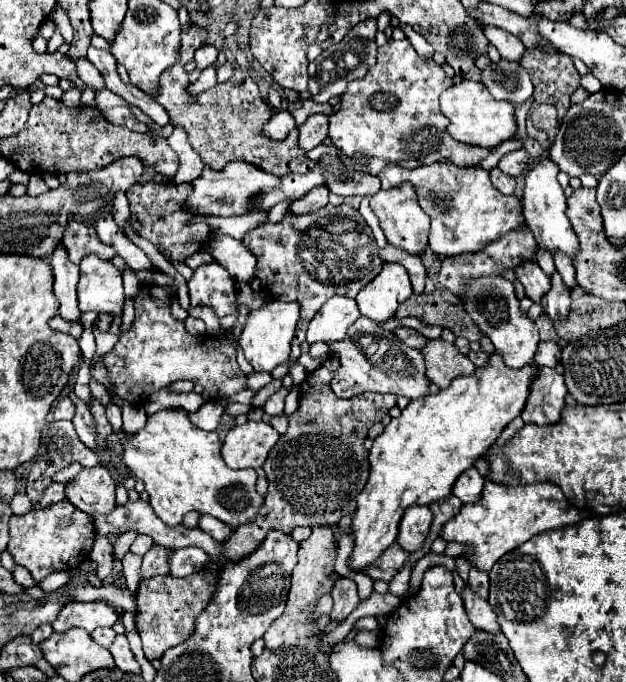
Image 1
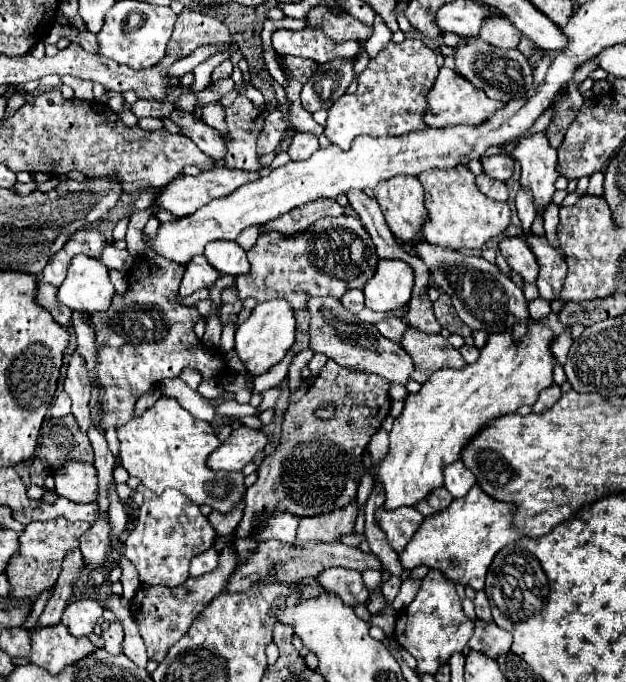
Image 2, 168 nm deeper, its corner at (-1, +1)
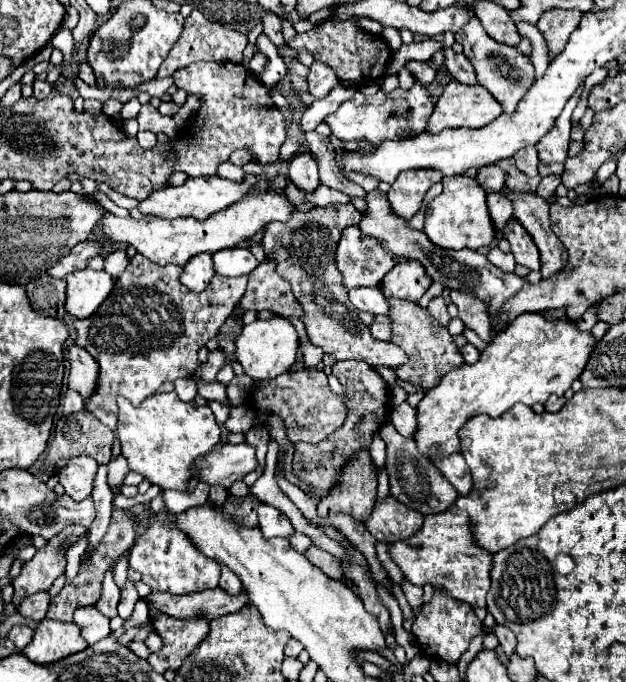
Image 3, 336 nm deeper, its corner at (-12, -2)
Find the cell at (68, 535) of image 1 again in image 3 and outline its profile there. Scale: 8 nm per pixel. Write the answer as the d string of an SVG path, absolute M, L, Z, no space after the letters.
M68 525L60 535L54 535L46 547L38 549L36 555L22 565L20 575L14 579L14 597L12 603L18 607L26 597L36 595L40 591L48 591L52 583L64 575L66 569L66 549L78 543L88 533L86 527Z

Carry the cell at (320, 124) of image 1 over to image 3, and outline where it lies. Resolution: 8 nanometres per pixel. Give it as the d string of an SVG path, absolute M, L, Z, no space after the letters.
M310 151L294 155L292 161L290 161L290 173L288 173L288 177L292 179L292 183L298 189L302 189L302 191L314 191L320 185L316 155L312 155Z

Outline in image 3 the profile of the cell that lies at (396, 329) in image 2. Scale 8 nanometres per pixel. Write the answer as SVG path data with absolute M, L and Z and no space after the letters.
M378 315L376 321L370 325L370 331L376 339L380 341L390 341L392 339L392 321L386 319L384 315Z

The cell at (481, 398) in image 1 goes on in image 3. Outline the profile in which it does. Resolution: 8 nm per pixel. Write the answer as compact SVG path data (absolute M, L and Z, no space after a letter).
M540 313L518 315L504 331L500 331L500 335L492 339L476 365L464 363L424 393L416 409L416 447L420 447L420 453L426 457L430 457L428 451L432 447L438 447L440 455L458 453L458 431L468 419L480 413L502 415L516 403L534 405L546 403L550 395L564 395L572 381L584 371L594 343L596 339L590 333L580 333L566 317L548 321Z

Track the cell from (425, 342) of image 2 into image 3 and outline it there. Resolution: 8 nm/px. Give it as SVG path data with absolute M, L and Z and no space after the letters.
M390 299L390 319L392 319L392 343L400 345L404 353L410 357L406 365L394 369L402 381L420 385L422 389L428 391L440 383L442 375L464 365L464 357L460 355L454 337L448 333L446 327L440 327L440 323L436 323L436 319L432 319L432 315L428 315L428 311L422 309L418 303Z

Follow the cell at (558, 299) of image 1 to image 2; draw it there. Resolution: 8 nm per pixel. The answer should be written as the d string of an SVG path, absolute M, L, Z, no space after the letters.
M527 232L527 244L531 248L531 252L535 254L537 262L539 262L539 276L535 286L539 288L539 296L545 300L555 300L557 292L561 290L563 278L567 274L567 264L563 260L563 256L547 242L547 238L539 238L533 232Z

